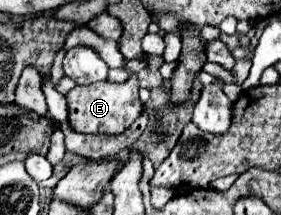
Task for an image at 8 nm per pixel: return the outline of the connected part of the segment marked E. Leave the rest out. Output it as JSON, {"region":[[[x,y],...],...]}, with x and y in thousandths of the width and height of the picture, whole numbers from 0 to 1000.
{"region":[[[466,344],[445,391],[345,381],[317,400],[267,400],[231,456],[246,502],[246,586],[288,623],[374,623],[374,633],[438,623],[509,521],[480,344]]]}

